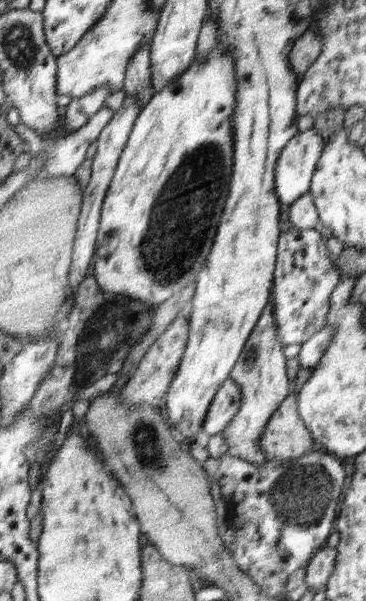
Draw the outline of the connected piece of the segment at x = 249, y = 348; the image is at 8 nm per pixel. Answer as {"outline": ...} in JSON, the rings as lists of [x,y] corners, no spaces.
{"outline":[[[273,295],[267,299],[261,317],[251,331],[251,335],[244,344],[244,349],[229,374],[229,378],[241,387],[242,404],[237,415],[221,433],[225,436],[229,454],[237,455],[241,459],[252,462],[252,464],[260,464],[260,466],[267,461],[267,456],[260,450],[258,439],[273,412],[290,393],[290,382],[285,365],[287,358],[283,353],[283,343],[279,341],[279,335],[277,335],[277,321],[273,317],[273,299],[271,298]]]}

